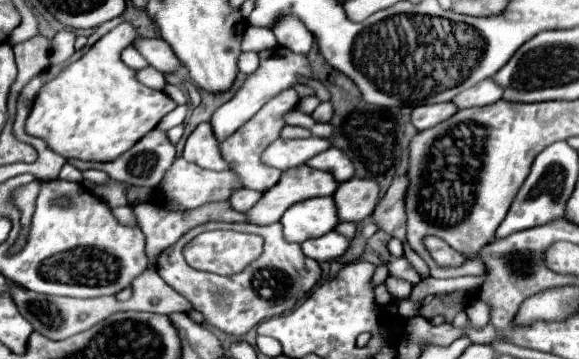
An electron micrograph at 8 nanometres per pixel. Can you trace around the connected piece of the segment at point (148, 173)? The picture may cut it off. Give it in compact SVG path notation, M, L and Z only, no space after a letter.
M154 128L150 130L144 138L140 138L130 150L126 150L122 156L118 156L112 162L82 162L82 160L68 160L72 166L76 166L78 170L88 170L88 168L96 168L106 172L110 178L132 184L132 186L146 186L146 188L156 188L156 184L160 184L160 180L164 178L164 174L168 172L168 166L172 166L176 158L176 148L174 144L168 140L166 132Z

